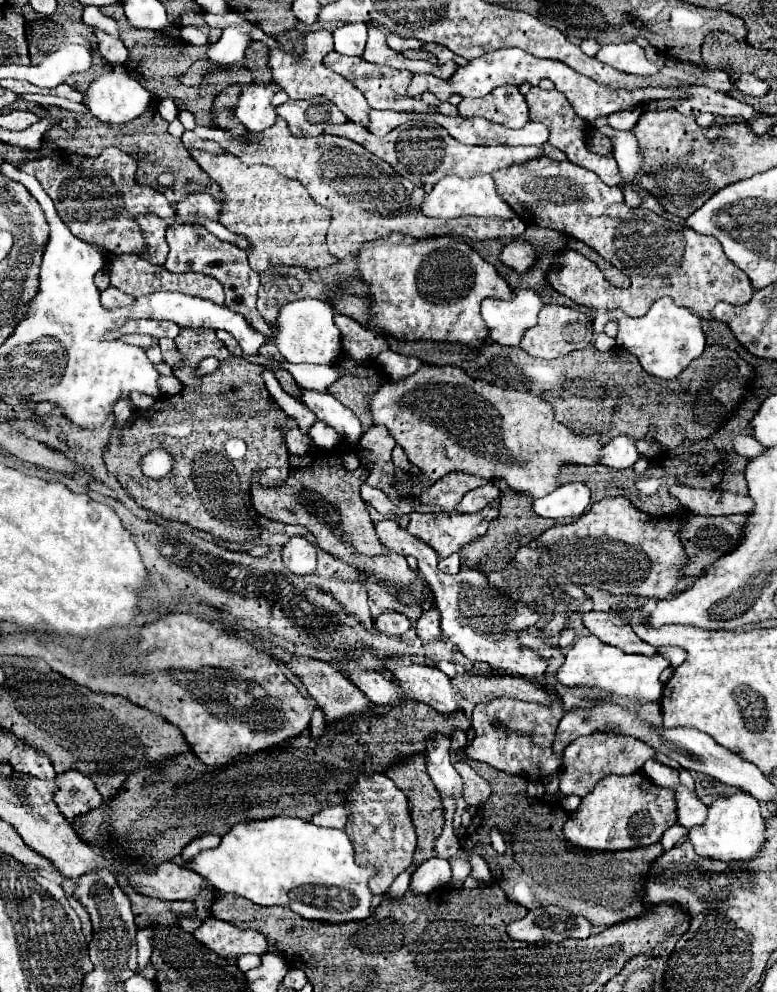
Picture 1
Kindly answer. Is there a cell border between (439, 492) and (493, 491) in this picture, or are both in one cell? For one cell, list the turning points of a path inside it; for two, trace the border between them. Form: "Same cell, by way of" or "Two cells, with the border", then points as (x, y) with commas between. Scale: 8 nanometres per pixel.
Two cells, with the border (455, 512), (456, 507), (460, 504), (462, 498), (465, 496), (467, 492), (470, 492), (475, 488), (485, 486), (489, 483), (489, 481)

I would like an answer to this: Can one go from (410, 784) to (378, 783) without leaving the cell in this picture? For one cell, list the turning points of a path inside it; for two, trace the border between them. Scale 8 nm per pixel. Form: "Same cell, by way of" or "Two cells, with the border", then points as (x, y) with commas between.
Two cells, with the border (385, 773), (385, 776), (393, 780), (395, 786), (405, 793), (409, 803), (409, 816), (411, 817), (417, 837), (413, 864)

